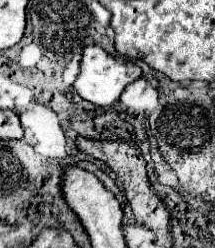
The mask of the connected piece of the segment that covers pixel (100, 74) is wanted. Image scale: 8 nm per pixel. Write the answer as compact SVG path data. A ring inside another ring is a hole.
M87 46L83 50L83 58L79 62L79 68L81 68L79 76L73 82L75 92L83 100L87 100L87 102L91 102L95 106L103 106L103 108L115 104L119 100L121 92L125 90L125 86L129 86L131 82L135 82L141 76L141 68L137 64L133 64L129 60L123 60L123 58L113 58L111 54L107 54L99 46Z

